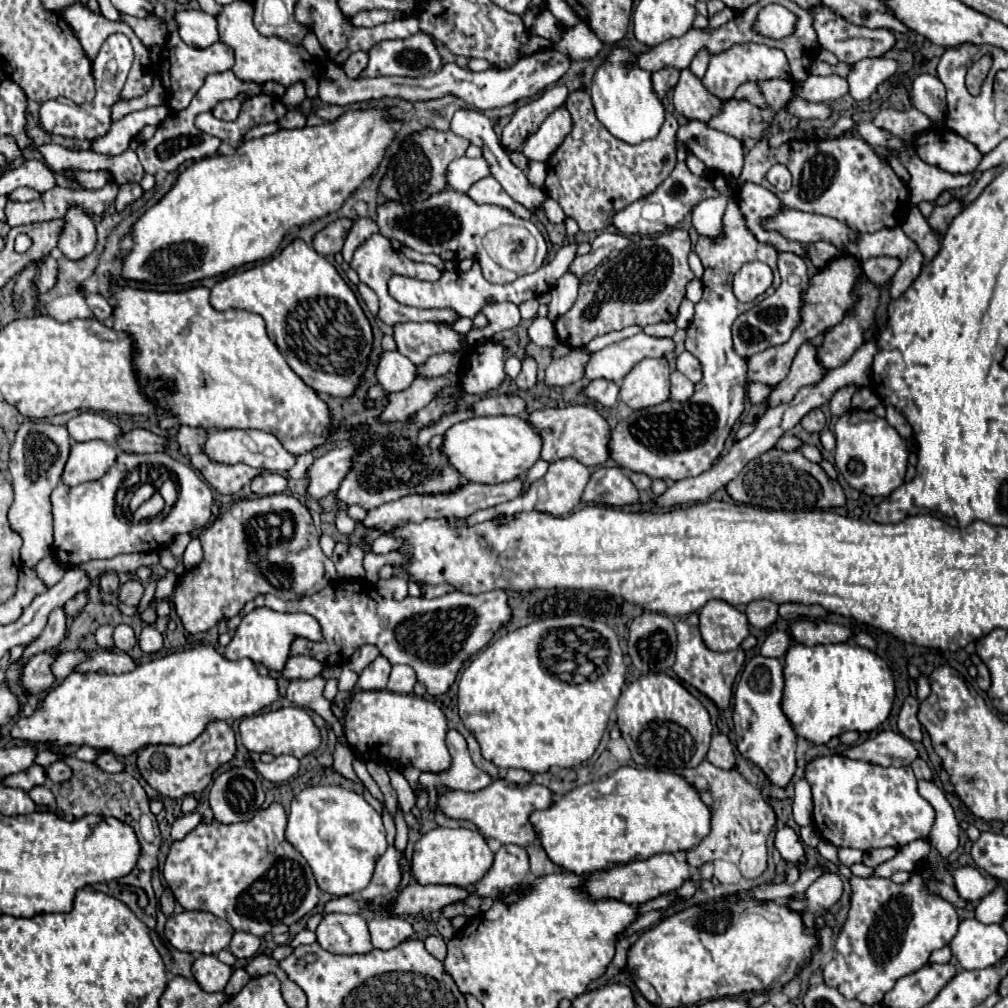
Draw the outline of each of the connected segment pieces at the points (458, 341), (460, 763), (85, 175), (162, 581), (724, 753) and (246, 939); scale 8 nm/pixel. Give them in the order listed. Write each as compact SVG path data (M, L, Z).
M412 323L394 325L394 339L402 355L406 355L414 365L424 365L432 355L460 351L464 337L446 323Z
M450 729L446 743L448 743L448 749L450 749L450 755L454 761L452 767L440 775L434 775L434 773L420 775L420 787L426 787L430 793L430 809L434 809L434 805L436 805L436 787L438 785L442 785L444 789L476 791L476 789L484 789L492 783L492 779L472 763L470 753L466 749L466 741L458 731Z
M72 171L68 177L84 189L102 189L108 181L108 171Z
M167 571L157 582L155 599L165 598L170 595L176 586L176 582L177 575L173 571Z
M716 735L712 737L712 745L706 757L714 767L720 769L734 769L734 749L728 737L724 735Z
M234 933L230 941L230 951L238 959L252 959L260 949L260 939L250 933Z

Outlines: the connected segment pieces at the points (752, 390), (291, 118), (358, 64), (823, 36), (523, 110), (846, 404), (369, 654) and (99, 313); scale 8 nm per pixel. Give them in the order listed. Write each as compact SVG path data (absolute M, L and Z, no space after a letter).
M750 383L748 385L748 399L754 405L762 405L764 399L768 399L768 391L772 391L772 387L766 383Z
M288 109L286 117L282 117L280 121L282 129L296 129L296 127L304 127L306 125L306 115L300 113L298 109Z
M358 51L358 53L352 53L352 55L350 55L350 59L342 65L342 69L344 69L344 73L346 73L350 79L358 79L366 65L368 65L368 53Z
M822 7L814 13L814 29L818 33L818 41L822 49L832 51L840 61L854 65L860 59L868 59L868 57L884 57L884 53L888 53L894 47L894 33L888 29L868 29L868 27L858 27L848 23L846 19L840 19L840 15L836 15L834 11L828 11L828 7Z
M564 85L550 87L542 97L538 97L532 103L526 103L516 109L512 121L504 127L502 133L502 147L506 151L518 149L528 135L536 133L542 121L556 109L560 107L568 97L568 89Z
M848 385L848 387L842 387L838 389L829 402L829 409L832 415L840 417L848 409L850 409L850 399L852 395L858 391L856 385Z
M364 645L364 647L360 647L360 649L356 649L356 651L354 651L354 655L350 657L348 665L350 665L350 669L354 669L354 671L358 671L358 673L360 673L360 671L362 671L368 663L372 663L378 655L380 655L378 647Z
M84 291L84 299L86 299L88 307L92 309L92 313L94 313L94 317L96 317L98 321L104 321L104 319L112 317L114 305L112 305L112 303L110 303L106 297L102 297L102 295L98 295L98 293Z

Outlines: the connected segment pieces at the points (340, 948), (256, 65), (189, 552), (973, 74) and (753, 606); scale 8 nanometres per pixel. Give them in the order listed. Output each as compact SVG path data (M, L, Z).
M328 913L316 929L318 943L330 953L368 953L372 951L368 927L362 915Z
M236 1L226 5L224 11L216 17L220 27L220 41L232 47L236 53L236 65L232 67L234 75L240 81L250 81L258 85L264 85L266 81L276 81L284 87L290 87L296 81L306 81L314 73L314 69L310 67L310 61L304 61L304 47L284 43L284 39L260 35L252 23L252 15L254 7L250 1Z
M192 537L190 545L186 547L186 553L184 553L184 557L182 557L182 565L184 565L186 569L192 569L192 567L196 567L200 561L202 561L202 547L200 547L198 537Z
M984 55L982 59L978 59L978 61L976 61L976 63L968 69L968 75L966 75L966 85L968 85L968 89L970 89L970 93L972 93L972 95L980 93L982 83L984 83L984 79L988 77L990 67L992 67L992 59L990 59L988 55Z
M752 601L746 607L746 617L750 625L758 629L766 629L774 625L774 621L778 619L778 605L772 601Z

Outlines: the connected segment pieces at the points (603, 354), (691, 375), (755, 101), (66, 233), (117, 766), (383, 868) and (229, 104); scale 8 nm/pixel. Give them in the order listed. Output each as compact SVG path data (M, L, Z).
M638 333L620 343L612 343L602 351L590 353L590 359L584 367L584 375L590 381L606 377L614 383L622 383L624 375L628 375L628 371L632 371L636 363L640 363L646 357L662 357L672 349L672 339L660 339L650 337L646 333Z
M684 351L684 353L678 355L678 371L684 373L692 383L698 383L702 379L700 361L692 353L688 353L688 351Z
M756 83L740 85L740 89L736 91L734 99L748 99L756 107L768 107L768 103L764 103L764 95L760 95L760 87Z
M70 207L64 215L64 231L60 231L58 247L68 259L88 255L96 245L96 229L92 217L82 207Z
M102 753L98 759L96 759L96 765L106 771L106 773L120 773L126 769L126 765L120 761L120 757L112 755L112 753Z
M388 847L388 851L376 863L376 871L370 885L364 891L360 891L360 897L380 901L382 897L396 893L402 877L398 861L400 861L400 853L394 847Z
M232 99L232 101L222 101L218 103L212 113L218 117L218 119L224 119L224 121L232 121L238 117L240 113L240 99Z

